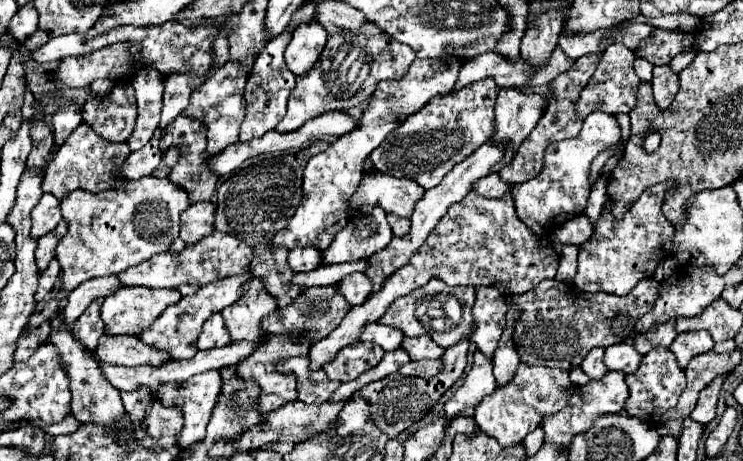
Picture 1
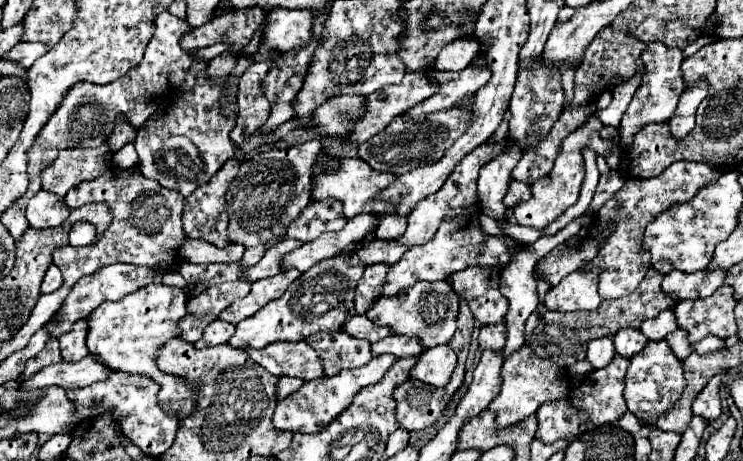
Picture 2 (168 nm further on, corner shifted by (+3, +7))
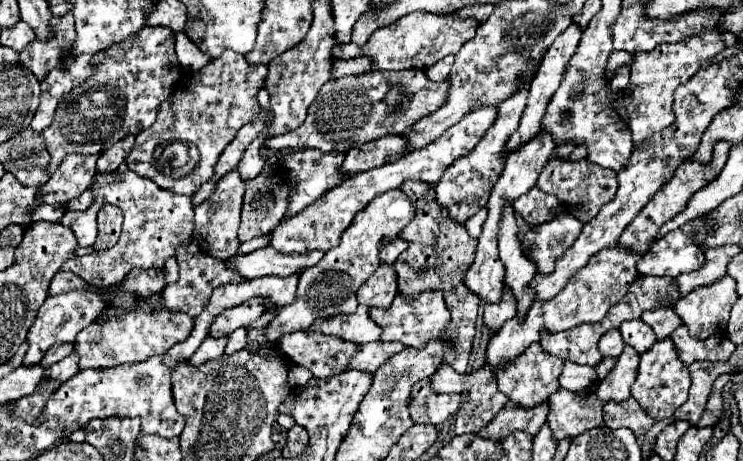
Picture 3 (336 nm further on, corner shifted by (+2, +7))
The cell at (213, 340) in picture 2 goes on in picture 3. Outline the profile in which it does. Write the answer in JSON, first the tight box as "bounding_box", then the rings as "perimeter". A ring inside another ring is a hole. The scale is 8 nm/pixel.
{"bounding_box":[189,336,227,366],"perimeter":[[[207,336],[203,340],[203,344],[197,348],[197,352],[191,356],[189,362],[193,366],[201,366],[201,364],[205,364],[205,360],[215,360],[217,356],[223,356],[225,344],[227,344],[227,336],[221,336],[221,338]]]}

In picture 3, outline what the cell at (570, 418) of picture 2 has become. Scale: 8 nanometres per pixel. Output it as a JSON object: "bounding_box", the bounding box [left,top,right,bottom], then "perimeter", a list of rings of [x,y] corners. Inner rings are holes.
{"bounding_box":[547,384,603,440],"perimeter":[[[597,384],[589,386],[589,388],[583,388],[581,392],[569,392],[569,390],[563,390],[559,388],[557,392],[553,392],[553,396],[549,396],[549,416],[547,416],[547,422],[553,430],[553,436],[557,440],[561,438],[575,438],[591,428],[597,428],[603,424],[603,416],[601,416],[601,410],[603,410],[603,404],[601,400],[597,400]]]}

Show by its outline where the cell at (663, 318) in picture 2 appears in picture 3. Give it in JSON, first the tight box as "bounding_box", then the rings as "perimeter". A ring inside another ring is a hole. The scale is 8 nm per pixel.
{"bounding_box":[641,308,683,340],"perimeter":[[[651,308],[645,310],[641,314],[641,320],[653,328],[657,340],[663,340],[667,336],[671,336],[673,328],[677,328],[679,324],[683,324],[683,320],[673,312],[673,308]]]}

